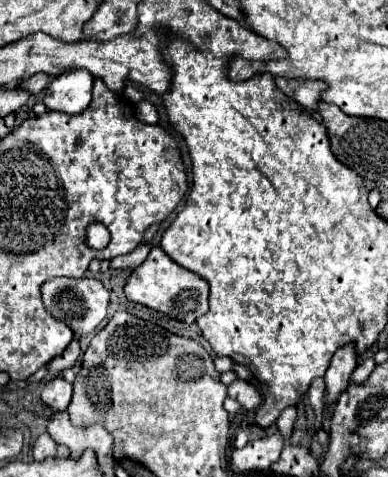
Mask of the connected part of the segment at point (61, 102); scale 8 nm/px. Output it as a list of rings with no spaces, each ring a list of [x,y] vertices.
[[[68,71],[50,81],[44,89],[44,105],[50,111],[68,115],[82,113],[92,99],[94,77],[88,71]]]

